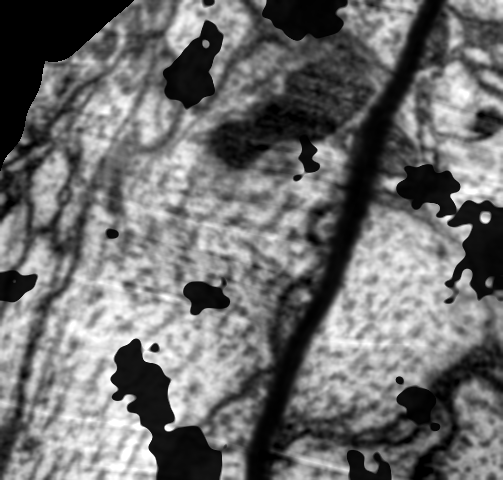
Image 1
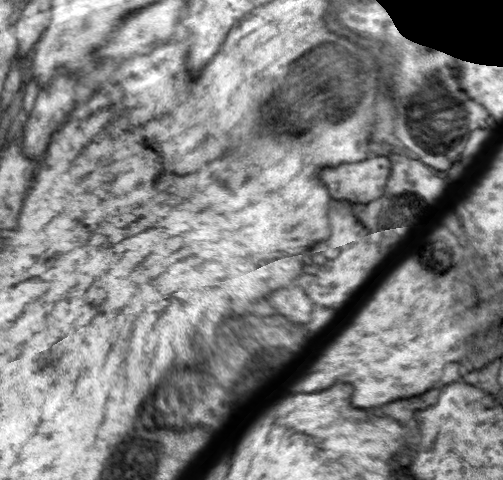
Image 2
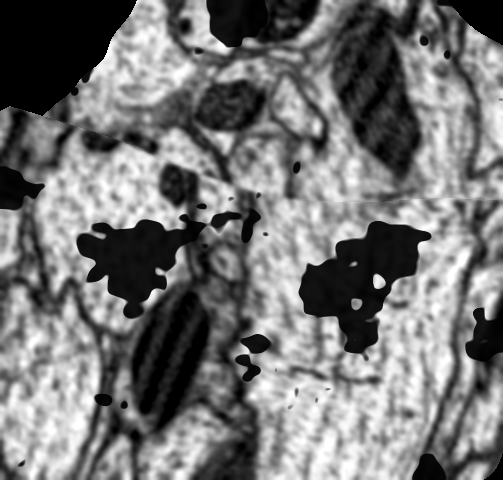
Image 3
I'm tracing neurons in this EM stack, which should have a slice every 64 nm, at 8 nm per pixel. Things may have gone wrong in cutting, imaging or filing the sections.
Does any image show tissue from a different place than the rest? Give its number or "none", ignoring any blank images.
none

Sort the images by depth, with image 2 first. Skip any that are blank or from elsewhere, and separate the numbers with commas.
2, 3, 1

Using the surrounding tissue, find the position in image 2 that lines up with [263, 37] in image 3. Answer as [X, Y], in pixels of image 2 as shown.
[431, 149]

